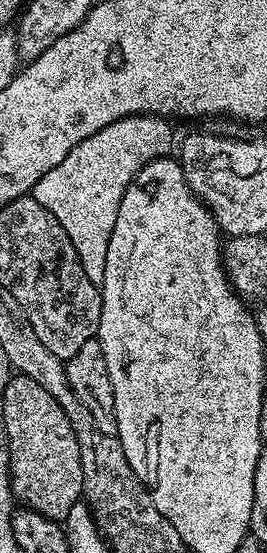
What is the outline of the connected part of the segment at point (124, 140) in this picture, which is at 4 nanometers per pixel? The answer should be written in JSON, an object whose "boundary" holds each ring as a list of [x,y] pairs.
{"boundary":[[[155,116],[118,120],[82,140],[58,168],[50,168],[50,172],[34,184],[31,198],[38,200],[38,204],[62,224],[62,232],[70,236],[70,244],[74,244],[74,252],[78,252],[78,260],[92,282],[103,283],[106,276],[106,248],[110,248],[110,232],[114,232],[118,204],[122,204],[126,188],[130,188],[134,176],[138,176],[146,164],[173,153],[172,126],[169,119]]]}

